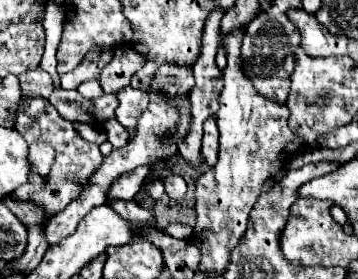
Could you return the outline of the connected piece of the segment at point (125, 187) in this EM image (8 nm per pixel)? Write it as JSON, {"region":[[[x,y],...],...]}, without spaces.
{"region":[[[143,165],[139,169],[133,169],[131,173],[125,173],[123,177],[119,177],[117,181],[113,181],[111,189],[108,191],[108,200],[116,199],[133,199],[135,193],[139,193],[143,181],[147,179],[147,173],[151,171],[149,165]]]}

